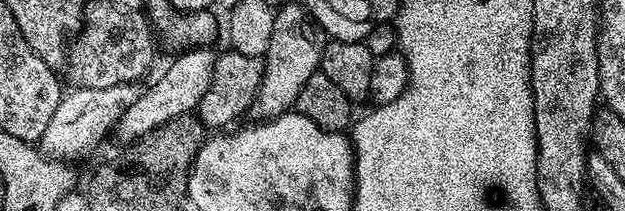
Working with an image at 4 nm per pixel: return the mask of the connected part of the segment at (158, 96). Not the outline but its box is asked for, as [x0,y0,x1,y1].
[115,46,217,145]

